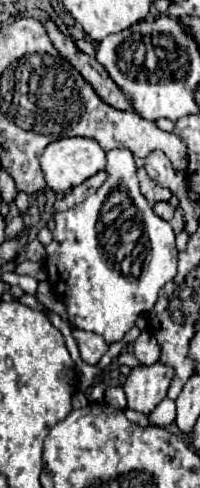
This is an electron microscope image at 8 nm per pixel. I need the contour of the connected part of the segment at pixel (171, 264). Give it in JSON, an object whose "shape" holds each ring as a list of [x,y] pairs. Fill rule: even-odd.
{"shape":[[[111,149],[107,151],[107,165],[105,165],[107,181],[89,195],[83,203],[75,205],[69,211],[55,215],[55,229],[53,241],[45,247],[47,251],[47,273],[49,281],[61,301],[67,307],[69,321],[77,329],[85,329],[91,333],[99,333],[105,341],[117,343],[123,335],[135,325],[135,319],[143,311],[151,311],[157,303],[159,291],[165,283],[169,283],[177,275],[177,249],[175,249],[175,233],[173,227],[153,213],[153,205],[141,195],[139,181],[135,175],[135,159],[129,149]],[[121,191],[121,203],[113,201],[113,229],[101,229],[101,211],[105,199],[113,193]]]}

